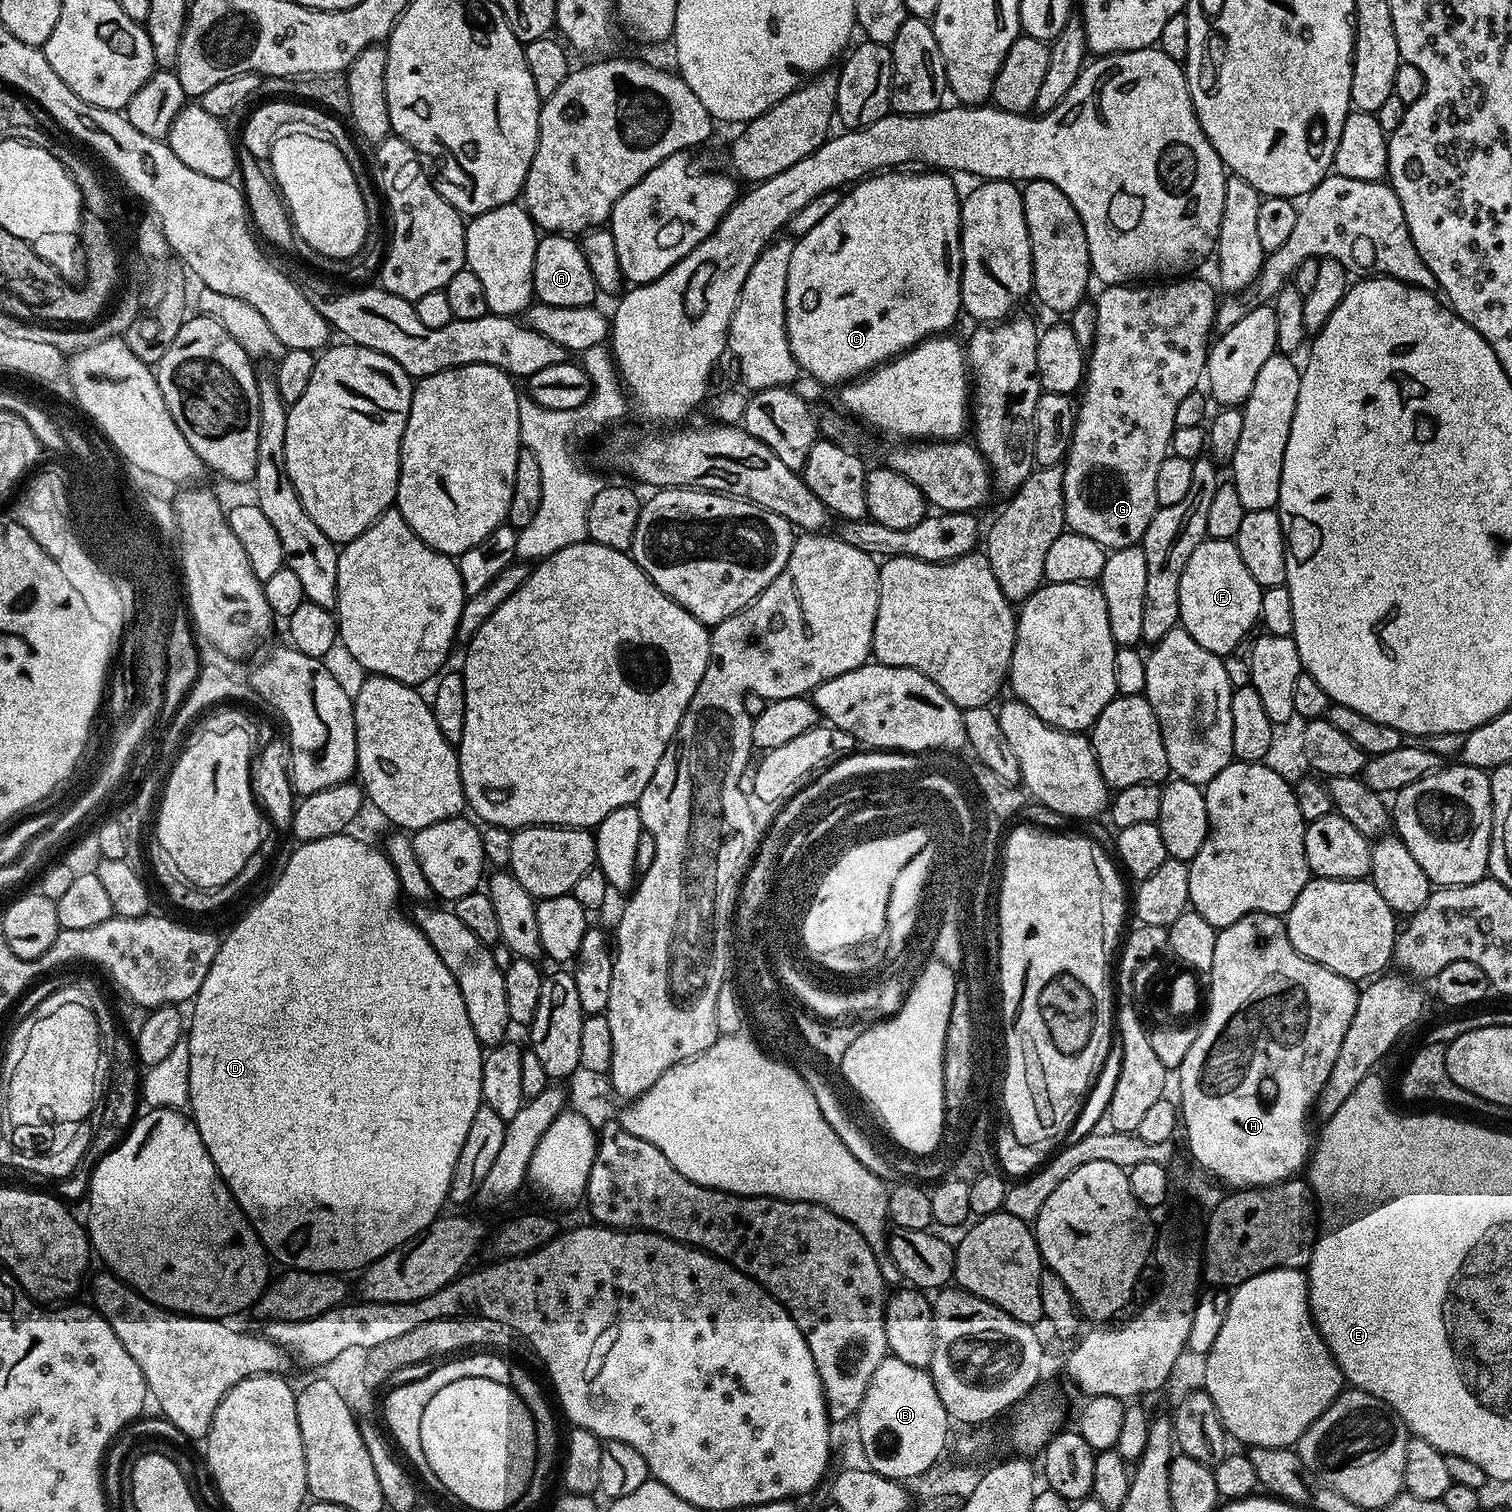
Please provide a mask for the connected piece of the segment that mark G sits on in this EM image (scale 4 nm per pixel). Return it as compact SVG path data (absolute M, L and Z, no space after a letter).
M1176 278L1171 282L1144 282L1139 286L1127 284L1110 284L1101 287L1100 297L1094 300L1096 305L1096 333L1092 346L1086 356L1086 371L1082 391L1078 396L1076 408L1076 425L1072 431L1072 441L1068 447L1068 455L1063 461L1064 466L1064 522L1071 531L1082 534L1086 538L1094 538L1105 550L1125 548L1131 544L1139 545L1146 534L1146 526L1154 518L1158 507L1154 494L1154 481L1158 479L1158 466L1169 456L1172 446L1172 435L1177 428L1174 417L1178 406L1186 394L1197 391L1201 387L1208 367L1208 350L1214 336L1216 322L1217 289L1204 280L1188 280L1192 278Z

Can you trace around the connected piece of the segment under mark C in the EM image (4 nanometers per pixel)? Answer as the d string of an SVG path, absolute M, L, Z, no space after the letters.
M884 170L879 174L873 174L849 187L844 195L841 195L838 206L834 206L834 210L830 210L830 214L826 214L826 218L822 218L822 222L818 222L818 226L814 226L814 230L810 230L806 235L799 237L795 241L796 245L790 248L790 274L786 278L786 334L790 342L790 350L794 354L794 358L799 362L801 369L805 373L808 372L816 380L821 380L824 384L843 385L845 382L851 382L867 373L869 370L881 365L886 360L900 355L901 352L908 348L914 347L915 344L921 344L923 340L927 340L930 336L939 336L949 331L948 327L956 320L956 315L961 315L962 305L960 303L960 206L962 203L961 193L956 193L956 184L951 175L945 174L940 170L916 170L920 172L908 172L912 170Z

